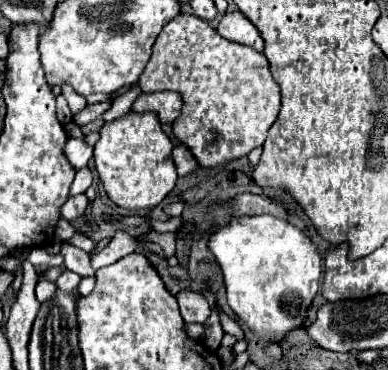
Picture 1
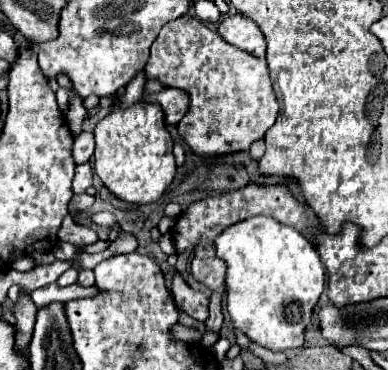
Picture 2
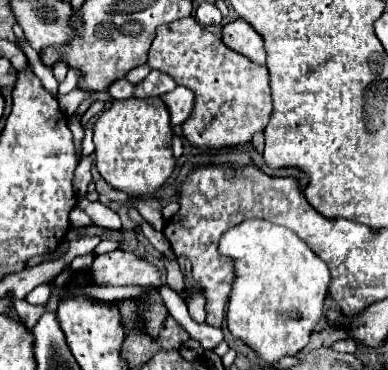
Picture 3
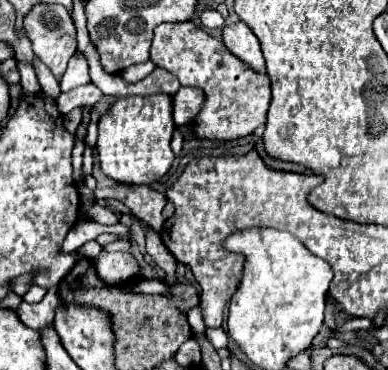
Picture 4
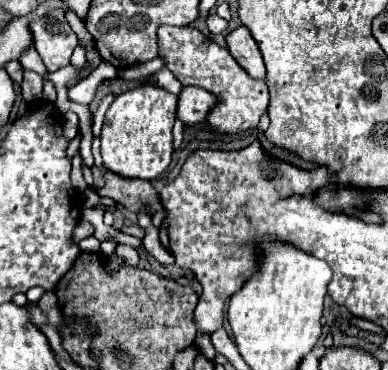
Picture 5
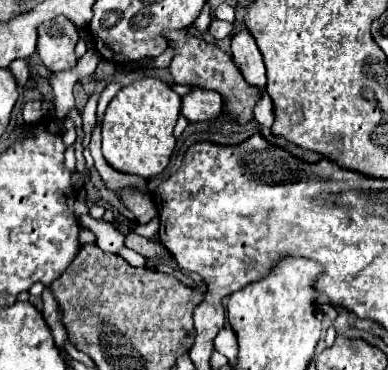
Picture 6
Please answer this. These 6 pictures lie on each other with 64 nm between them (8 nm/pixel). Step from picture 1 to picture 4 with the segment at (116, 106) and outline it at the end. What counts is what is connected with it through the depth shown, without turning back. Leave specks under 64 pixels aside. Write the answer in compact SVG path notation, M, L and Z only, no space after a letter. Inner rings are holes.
M154 62L134 64L134 66L126 68L126 70L122 70L122 72L120 72L120 76L122 76L126 82L138 82L138 80L146 78L146 76L148 76L148 74L150 74L154 68L156 68L156 64L154 64Z

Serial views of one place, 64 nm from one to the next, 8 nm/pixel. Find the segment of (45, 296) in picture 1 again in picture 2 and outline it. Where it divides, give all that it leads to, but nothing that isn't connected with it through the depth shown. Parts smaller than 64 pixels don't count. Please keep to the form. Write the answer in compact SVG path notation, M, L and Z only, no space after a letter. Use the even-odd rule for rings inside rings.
M48 284L48 286L36 288L34 292L30 292L30 298L36 304L36 308L44 308L50 302L68 302L68 300L84 298L84 296L90 298L90 296L98 296L102 292L104 290L98 290L96 286L88 286L86 288L86 286L80 286L80 284L72 284L72 286L60 288L58 284Z

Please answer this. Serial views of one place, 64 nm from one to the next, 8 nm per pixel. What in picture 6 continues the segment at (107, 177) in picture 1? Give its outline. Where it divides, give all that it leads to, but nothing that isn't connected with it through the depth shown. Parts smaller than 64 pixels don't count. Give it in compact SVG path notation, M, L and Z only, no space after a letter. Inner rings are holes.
M146 76L122 88L108 104L102 124L102 154L106 162L128 174L152 178L160 174L174 150L174 126L180 116L182 98L160 78Z

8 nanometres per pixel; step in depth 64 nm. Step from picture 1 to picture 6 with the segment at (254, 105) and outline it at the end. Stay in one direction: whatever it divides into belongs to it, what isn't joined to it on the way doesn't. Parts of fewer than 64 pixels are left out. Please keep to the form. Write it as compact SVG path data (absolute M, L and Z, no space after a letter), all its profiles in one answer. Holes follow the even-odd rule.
M172 30L164 32L168 36L168 42L176 46L176 56L170 64L170 72L174 76L174 82L178 84L190 84L190 86L200 86L206 90L216 90L224 96L224 110L236 116L240 122L248 122L254 118L252 108L256 100L260 98L260 90L252 88L246 84L246 80L240 76L240 70L232 62L232 58L218 50L214 44L206 44L202 38L190 34L188 30Z

